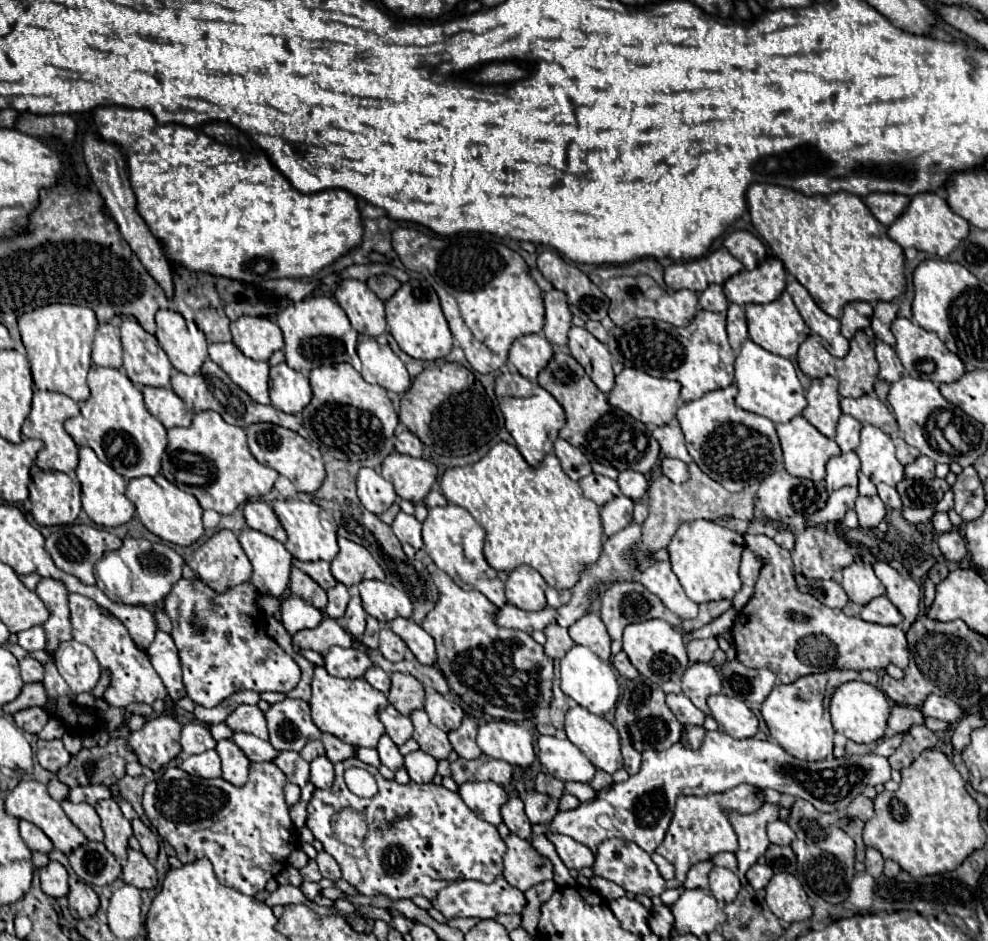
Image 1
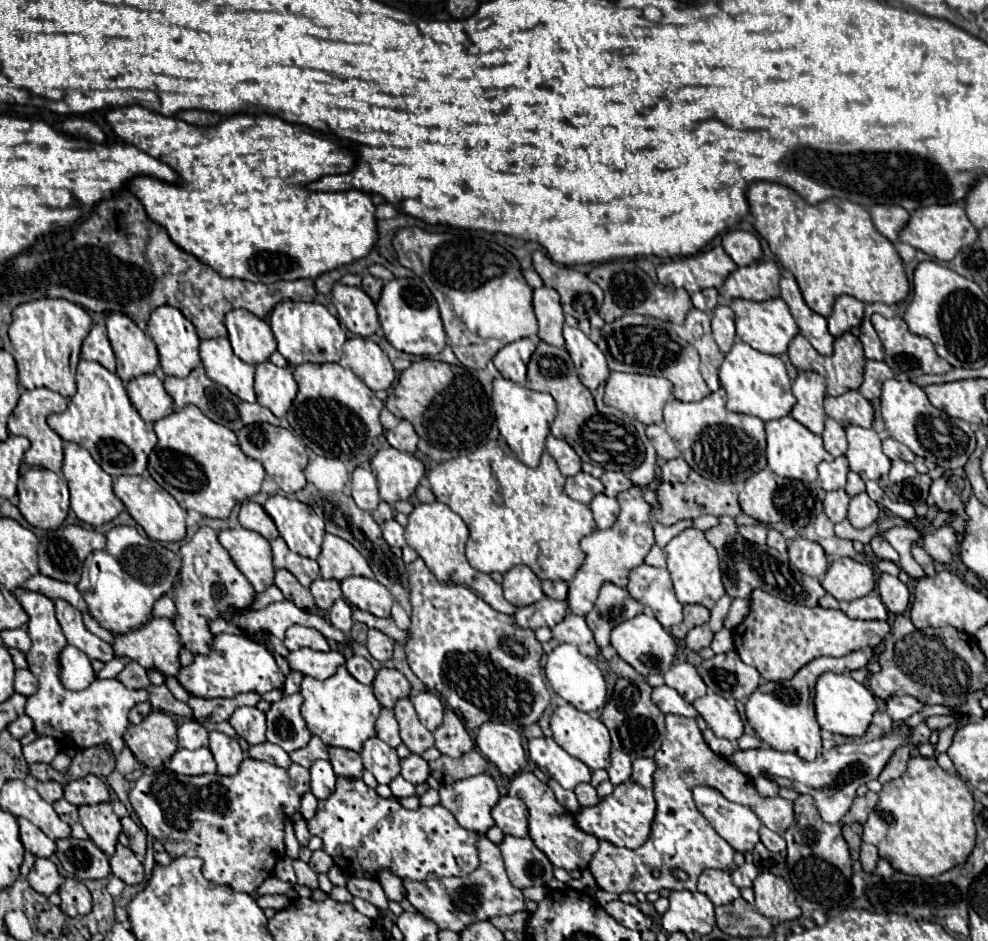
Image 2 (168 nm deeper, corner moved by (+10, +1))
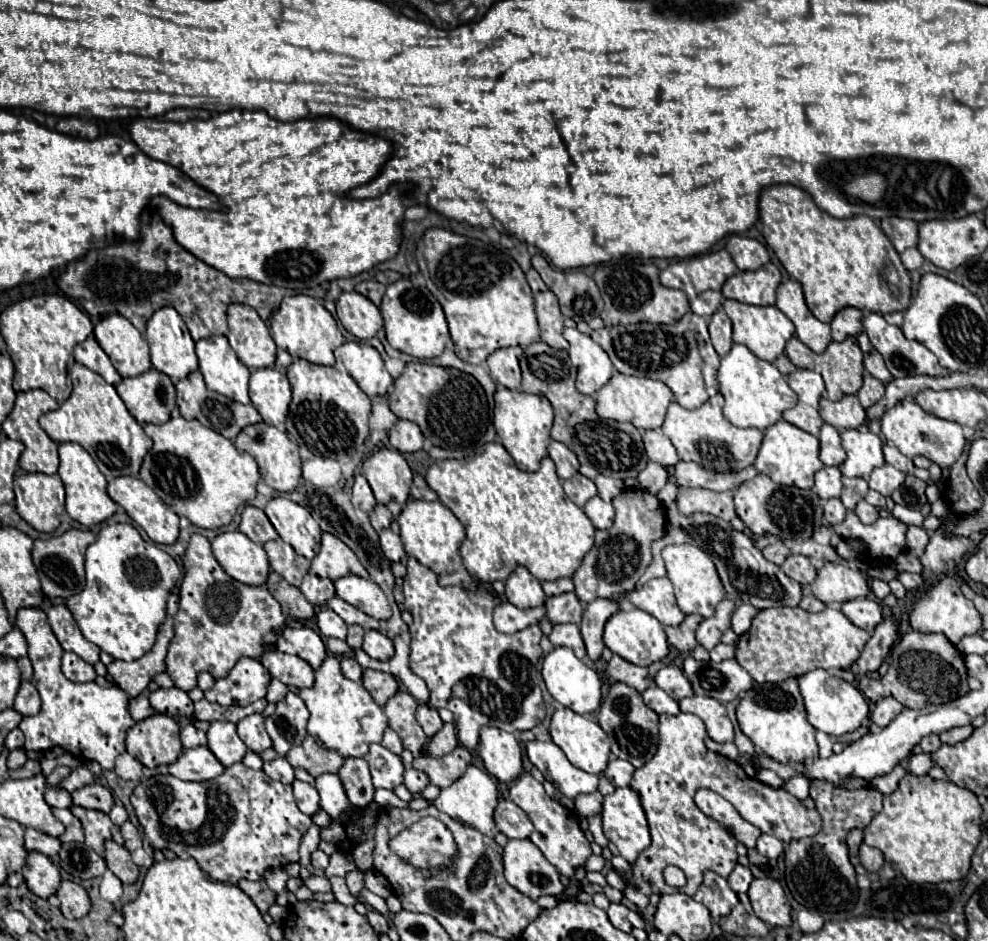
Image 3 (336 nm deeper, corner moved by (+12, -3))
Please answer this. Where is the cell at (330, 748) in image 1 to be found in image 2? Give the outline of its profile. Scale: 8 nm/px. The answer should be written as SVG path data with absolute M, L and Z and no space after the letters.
M329 746L329 762L335 770L335 774L343 774L343 776L363 776L363 766L361 766L361 756L353 750L347 748L333 748Z

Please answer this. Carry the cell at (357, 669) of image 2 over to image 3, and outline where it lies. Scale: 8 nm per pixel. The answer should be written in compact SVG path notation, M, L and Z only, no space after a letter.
M353 656L341 658L341 672L343 672L343 676L347 676L349 680L355 680L355 682L359 682L363 676L363 668L357 664L357 660Z

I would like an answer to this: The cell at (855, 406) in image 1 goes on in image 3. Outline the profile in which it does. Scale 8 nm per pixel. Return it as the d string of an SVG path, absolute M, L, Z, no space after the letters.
M843 396L843 400L837 402L821 398L819 414L827 424L831 424L837 430L859 428L865 422L865 410L859 404L857 396Z

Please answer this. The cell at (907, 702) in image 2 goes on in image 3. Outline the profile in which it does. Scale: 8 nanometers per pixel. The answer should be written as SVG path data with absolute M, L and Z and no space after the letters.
M883 698L875 704L875 710L871 712L871 720L879 728L885 728L901 710L903 710L903 704L899 704L895 698Z

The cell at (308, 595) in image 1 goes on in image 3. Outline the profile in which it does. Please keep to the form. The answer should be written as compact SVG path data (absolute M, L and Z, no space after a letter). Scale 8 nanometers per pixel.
M271 572L267 578L267 590L281 604L283 612L297 620L311 620L315 610L313 604L303 596L303 592L291 584L287 584L279 574Z

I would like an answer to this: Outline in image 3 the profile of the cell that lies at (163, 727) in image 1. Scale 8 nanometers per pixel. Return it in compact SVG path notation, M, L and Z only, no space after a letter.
M153 714L127 732L125 746L127 752L147 768L157 768L161 764L169 766L183 752L179 732L181 728L171 716Z

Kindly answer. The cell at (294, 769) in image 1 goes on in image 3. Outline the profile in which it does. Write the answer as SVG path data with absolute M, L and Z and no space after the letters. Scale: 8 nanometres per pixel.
M295 780L293 784L293 794L299 804L299 810L307 816L315 816L319 810L319 794L311 784L305 784L301 780Z

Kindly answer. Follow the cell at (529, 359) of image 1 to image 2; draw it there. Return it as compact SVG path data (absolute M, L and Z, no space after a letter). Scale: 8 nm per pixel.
M521 338L517 342L511 342L507 346L503 346L495 356L493 356L493 364L495 368L509 378L511 382L517 384L525 384L525 372L527 372L527 362L531 358L531 354L535 352L535 342L531 338Z

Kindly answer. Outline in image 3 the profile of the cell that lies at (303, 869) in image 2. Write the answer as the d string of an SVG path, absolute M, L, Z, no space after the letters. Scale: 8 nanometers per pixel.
M311 876L309 880L305 880L305 886L311 892L331 892L331 884L327 878L319 878L319 876Z

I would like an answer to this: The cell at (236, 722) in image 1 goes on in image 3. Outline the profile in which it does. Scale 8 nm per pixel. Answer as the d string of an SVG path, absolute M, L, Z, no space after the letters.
M251 714L243 718L237 724L237 732L239 732L239 738L245 742L245 746L257 754L273 746L271 738L265 732L265 718L261 714Z

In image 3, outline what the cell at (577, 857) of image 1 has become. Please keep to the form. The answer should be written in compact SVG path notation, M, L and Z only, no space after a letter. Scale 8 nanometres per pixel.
M529 772L521 774L511 786L511 800L529 816L529 820L535 826L535 832L529 836L533 840L533 844L543 852L543 856L567 878L571 878L575 874L575 866L585 864L585 860L591 856L591 846L583 834L583 830L579 828L579 818L573 810L561 806L557 800L549 798L543 784L537 782Z

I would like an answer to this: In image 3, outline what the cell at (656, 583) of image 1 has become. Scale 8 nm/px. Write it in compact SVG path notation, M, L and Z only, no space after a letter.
M667 578L649 580L639 592L631 592L627 600L633 606L653 614L665 626L679 626L685 618L685 614L675 602L673 584Z

